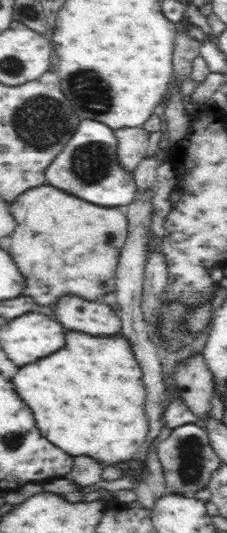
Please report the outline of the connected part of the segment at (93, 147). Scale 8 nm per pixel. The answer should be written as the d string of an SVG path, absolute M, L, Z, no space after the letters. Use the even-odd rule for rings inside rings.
M80 120L74 135L46 169L46 182L91 204L127 206L135 199L138 184L135 183L133 174L119 165L116 147L115 130L110 126L96 120Z

